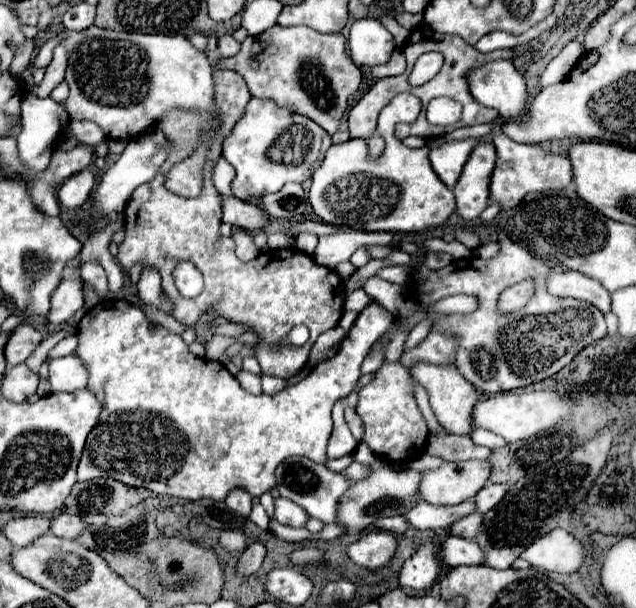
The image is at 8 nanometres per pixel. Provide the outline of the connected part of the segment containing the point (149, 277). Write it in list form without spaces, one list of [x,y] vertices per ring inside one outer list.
[[[147,269],[143,271],[143,275],[140,275],[140,279],[137,283],[139,301],[143,305],[153,305],[157,307],[159,311],[165,311],[171,315],[173,311],[173,301],[169,297],[163,295],[163,289],[161,289],[161,277],[155,269]]]

